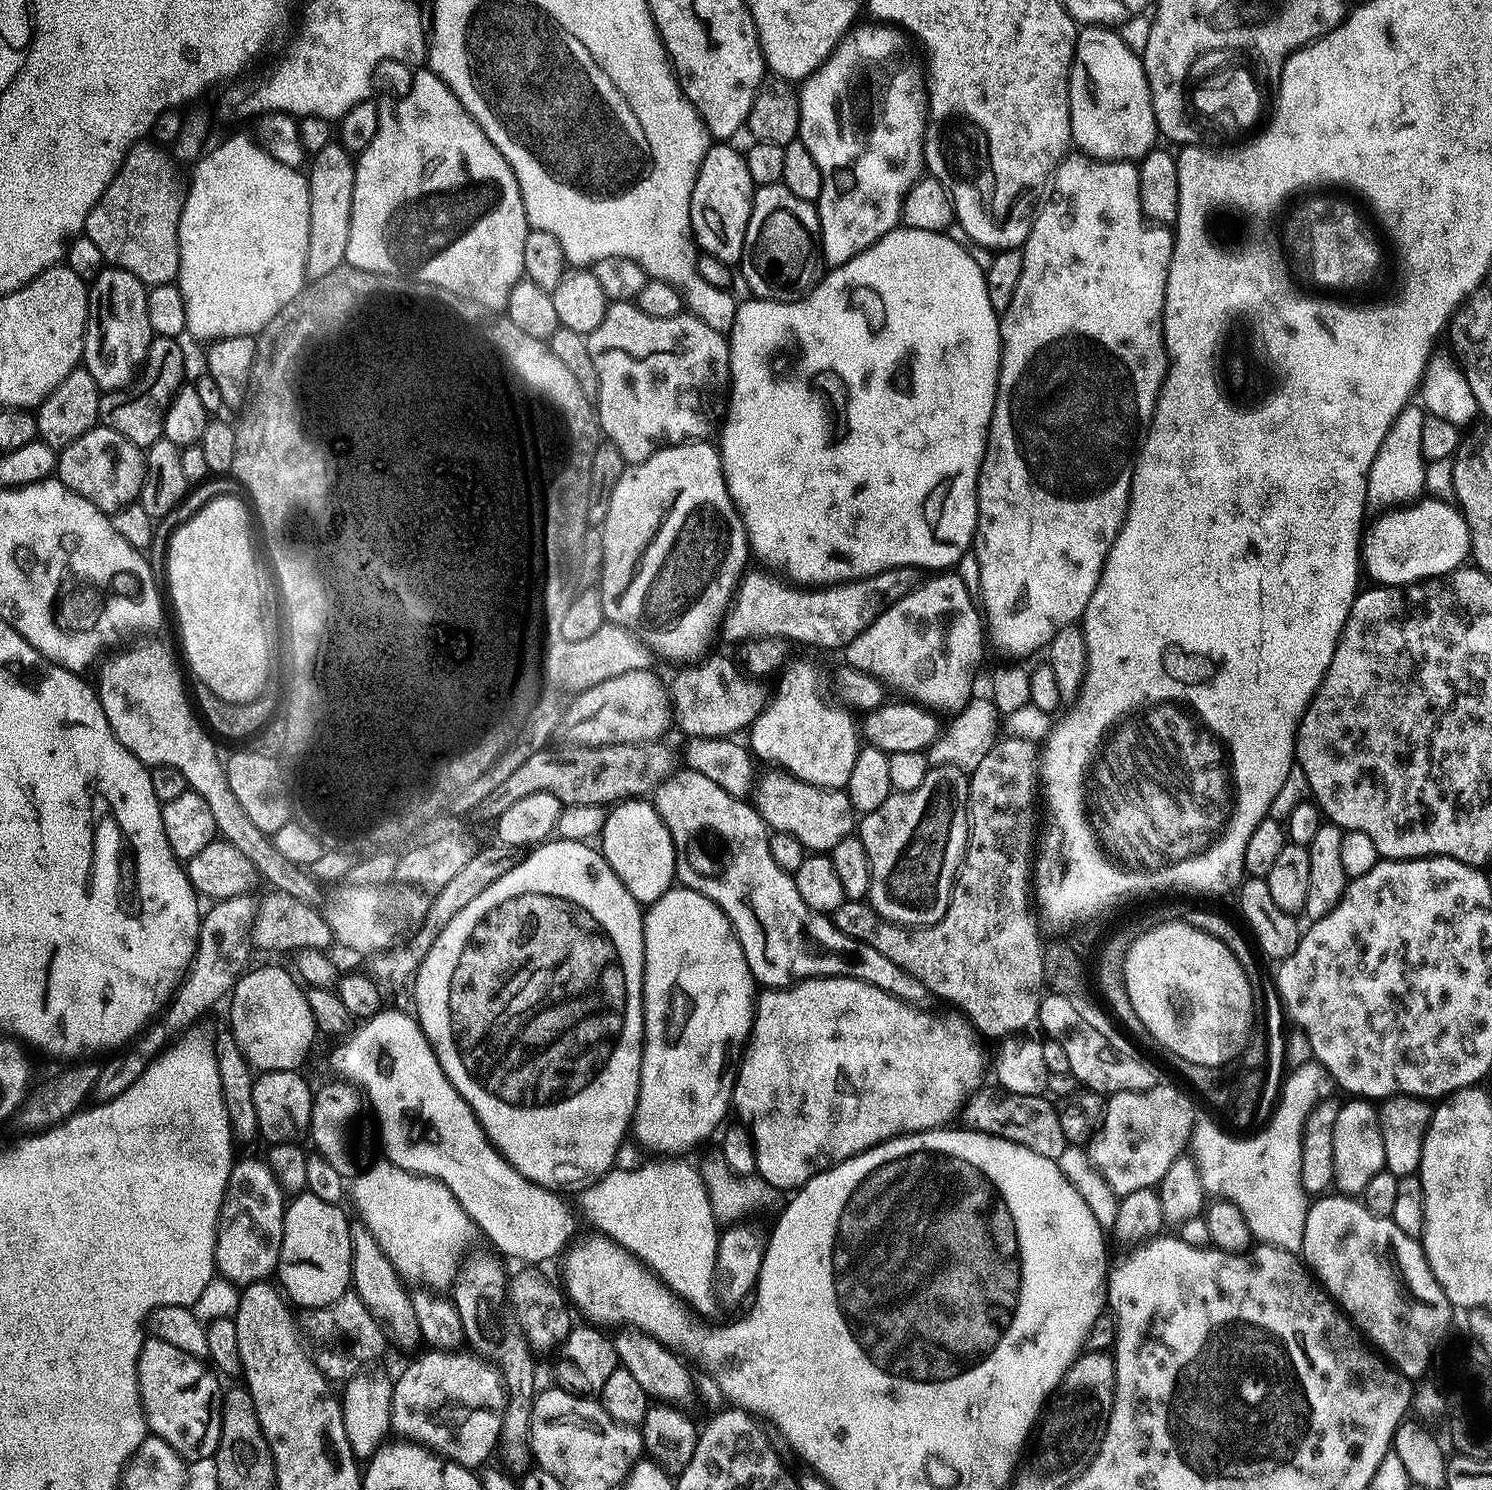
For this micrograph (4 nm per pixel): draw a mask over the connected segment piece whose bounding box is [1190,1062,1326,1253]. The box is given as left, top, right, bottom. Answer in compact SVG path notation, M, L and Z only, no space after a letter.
M1314 1062L1289 1071L1279 1089L1280 1105L1272 1121L1257 1136L1235 1140L1227 1136L1212 1120L1197 1119L1192 1130L1191 1149L1197 1158L1205 1193L1229 1200L1242 1210L1246 1226L1259 1243L1287 1252L1299 1253L1306 1230L1306 1214L1310 1203L1302 1186L1302 1138L1304 1124L1314 1106L1322 1099L1320 1083L1325 1073Z

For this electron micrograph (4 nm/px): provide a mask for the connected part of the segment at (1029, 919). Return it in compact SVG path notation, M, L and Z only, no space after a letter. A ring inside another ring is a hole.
M1007 737L997 739L986 758L980 760L978 768L966 780L968 845L964 847L960 871L956 874L956 883L952 885L952 897L944 917L936 924L911 928L883 920L871 903L864 900L845 900L836 912L831 913L830 919L842 934L862 944L869 944L878 950L878 954L884 954L890 962L923 982L933 997L941 996L954 1007L961 1008L977 1033L1012 1038L1020 1034L1016 1032L1037 1023L1042 989L1045 987L1042 937L1036 929L1036 920L1032 917L1033 905L1030 903L1034 849L1038 844L1036 800L1038 804L1042 752L1034 741Z

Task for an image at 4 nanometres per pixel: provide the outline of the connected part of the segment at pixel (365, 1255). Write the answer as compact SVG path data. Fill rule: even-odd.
M361 1222L350 1223L350 1246L352 1247L352 1282L351 1287L356 1297L370 1310L375 1320L386 1326L387 1335L393 1345L400 1348L419 1349L422 1344L421 1335L414 1314L414 1306L411 1305L409 1289L404 1289L405 1283L396 1267L386 1258L382 1246L370 1234L370 1230Z

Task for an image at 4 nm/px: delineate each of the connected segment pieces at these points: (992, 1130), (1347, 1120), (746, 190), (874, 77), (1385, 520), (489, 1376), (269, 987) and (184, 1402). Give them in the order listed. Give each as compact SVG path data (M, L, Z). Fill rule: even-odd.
M977 1090L969 1096L963 1108L958 1112L958 1120L970 1132L981 1132L987 1136L997 1136L1003 1140L1014 1142L1018 1146L1026 1146L1026 1150L1034 1150L1034 1154L1042 1154L1042 1158L1059 1161L1070 1145L1062 1134L1062 1126L1058 1123L1056 1104L1043 1095L1019 1096L1003 1090L984 1092Z
M1363 1098L1347 1102L1340 1104L1334 1118L1334 1184L1341 1193L1360 1194L1374 1174L1385 1171L1380 1114L1375 1103Z
M716 142L702 158L698 178L694 182L694 194L690 198L692 235L705 257L725 266L739 265L746 242L746 226L752 213L752 195L757 190L746 170L744 152L731 148L728 142Z
M856 26L836 46L835 52L799 89L799 140L818 162L822 174L820 213L820 247L825 261L835 266L844 264L866 251L878 238L901 223L900 208L904 195L921 179L924 167L924 125L926 92L922 80L915 76L898 57L892 56L900 40L888 26L860 28Z
M1421 498L1377 516L1380 517L1367 525L1362 536L1362 568L1372 579L1369 581L1377 585L1398 588L1443 578L1469 559L1472 536L1468 533L1464 513L1451 503Z
M472 1350L427 1351L421 1351L421 1356L410 1361L400 1377L395 1377L391 1431L413 1444L431 1448L437 1456L453 1464L479 1469L491 1461L488 1459L492 1451L496 1444L498 1448L501 1443L500 1431L508 1405L504 1379L500 1377L500 1370L495 1363Z
M262 966L245 971L230 994L229 1030L247 1063L258 1072L297 1071L318 1036L307 995L295 975L280 966Z
M157 1338L145 1339L140 1357L138 1358L138 1386L140 1387L140 1401L144 1407L144 1417L148 1423L151 1435L165 1440L185 1461L211 1461L216 1454L216 1447L220 1441L220 1401L222 1387L206 1372L201 1363L190 1355L178 1350L178 1347Z

